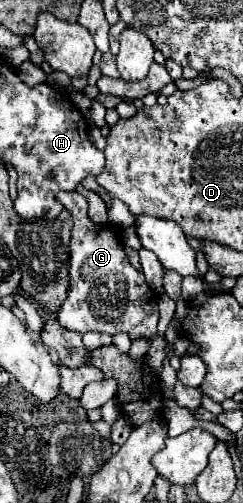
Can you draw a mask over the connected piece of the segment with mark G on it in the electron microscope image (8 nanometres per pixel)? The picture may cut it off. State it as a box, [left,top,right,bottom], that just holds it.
[54,192,158,342]

